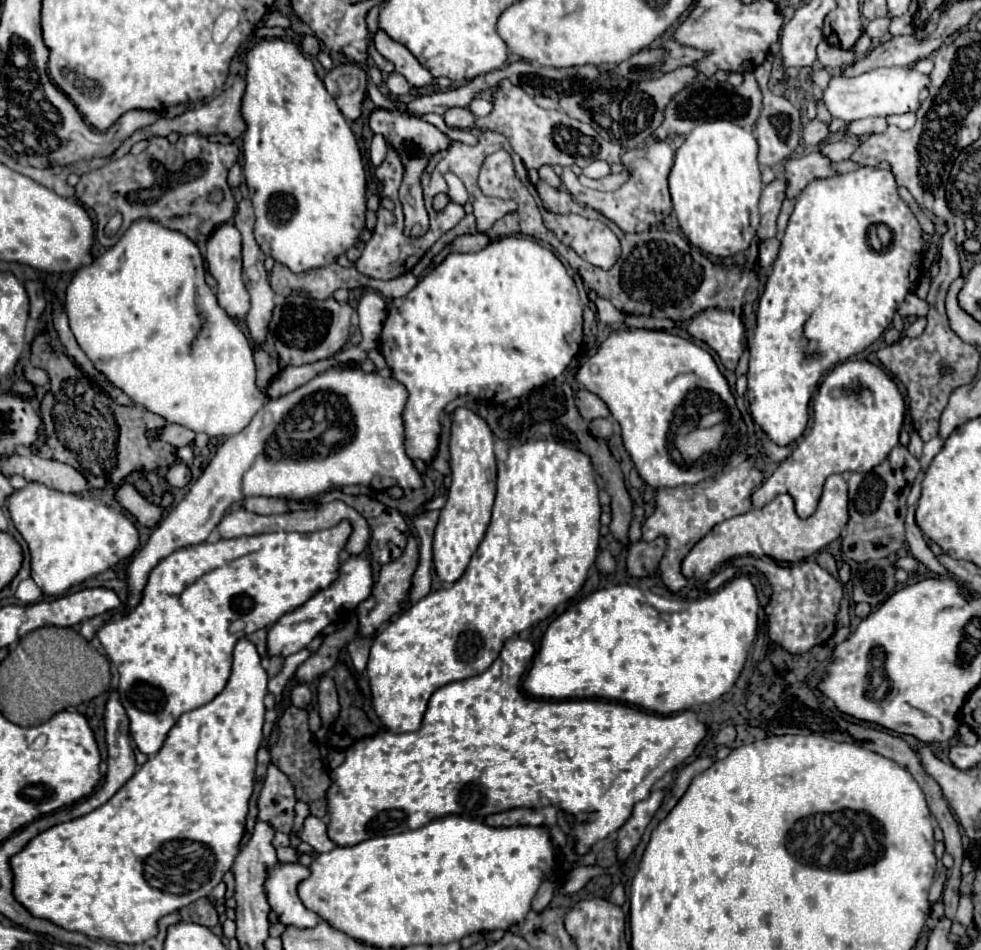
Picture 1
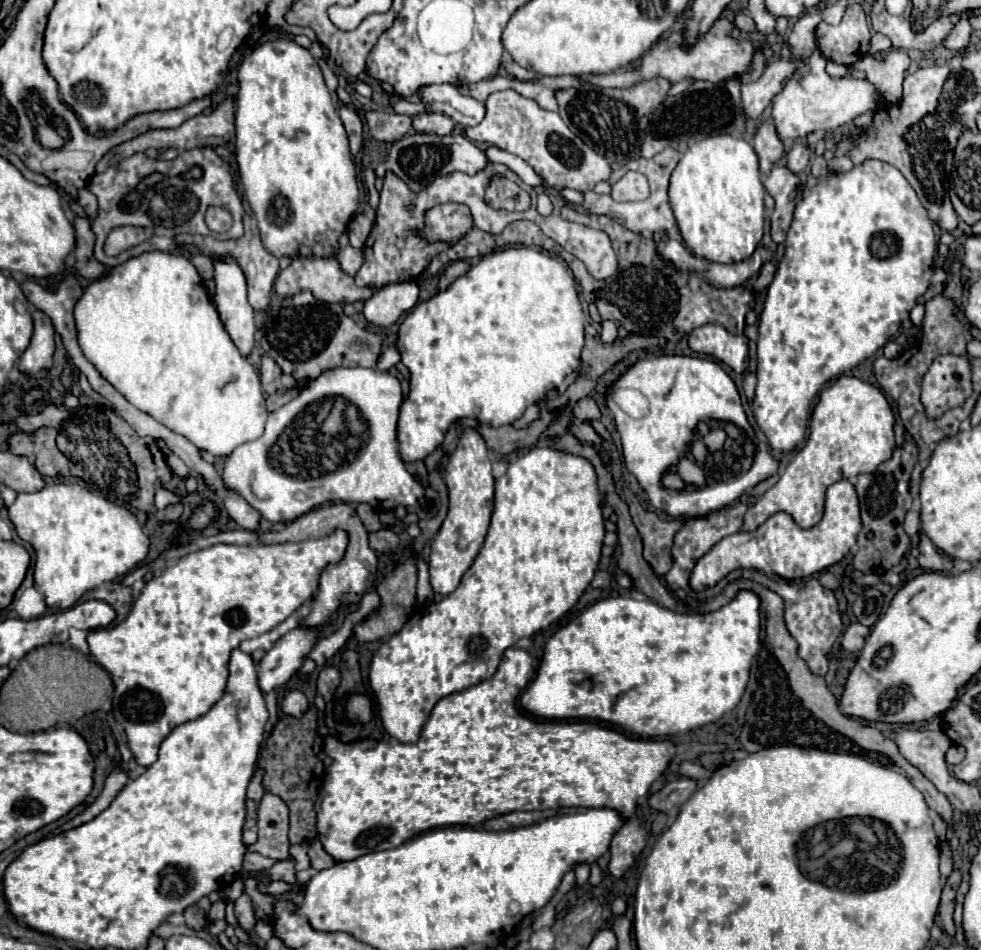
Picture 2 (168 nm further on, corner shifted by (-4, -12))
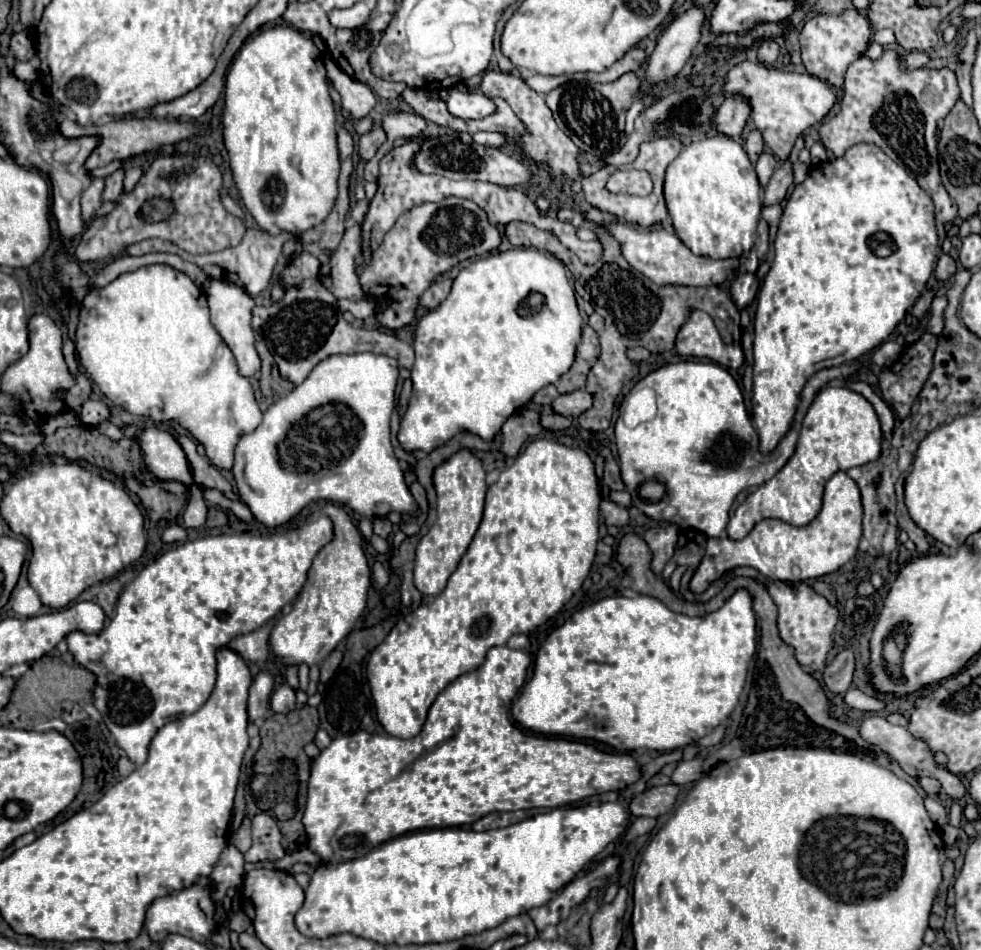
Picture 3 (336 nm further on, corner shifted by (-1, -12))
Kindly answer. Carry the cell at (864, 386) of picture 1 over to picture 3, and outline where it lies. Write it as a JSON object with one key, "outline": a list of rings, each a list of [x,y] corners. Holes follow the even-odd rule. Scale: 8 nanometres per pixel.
{"outline":[[[822,388],[804,416],[794,456],[772,480],[764,482],[746,496],[746,510],[744,502],[736,508],[726,526],[728,538],[742,540],[754,528],[754,524],[764,518],[778,518],[792,526],[804,526],[812,522],[820,512],[828,478],[840,470],[876,460],[880,456],[880,442],[882,430],[878,416],[864,396],[848,388]]]}

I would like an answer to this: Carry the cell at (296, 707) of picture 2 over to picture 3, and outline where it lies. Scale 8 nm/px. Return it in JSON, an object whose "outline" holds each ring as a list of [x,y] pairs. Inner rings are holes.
{"outline":[[[282,684],[280,688],[276,688],[272,692],[270,704],[272,704],[272,710],[274,712],[286,714],[286,712],[290,712],[290,710],[296,708],[296,694],[294,694],[294,690],[288,684]]]}

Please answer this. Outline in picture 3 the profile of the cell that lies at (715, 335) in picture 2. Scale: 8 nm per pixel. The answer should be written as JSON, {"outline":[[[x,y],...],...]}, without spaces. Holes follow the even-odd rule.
{"outline":[[[692,310],[676,338],[676,352],[682,356],[710,358],[726,368],[740,368],[744,352],[740,346],[724,344],[712,318],[704,310]]]}

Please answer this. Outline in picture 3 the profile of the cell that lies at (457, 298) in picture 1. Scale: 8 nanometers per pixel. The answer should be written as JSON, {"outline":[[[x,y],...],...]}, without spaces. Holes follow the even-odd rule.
{"outline":[[[516,247],[474,260],[460,270],[448,298],[436,310],[430,310],[416,326],[412,398],[398,432],[402,448],[408,452],[432,452],[464,430],[482,440],[492,440],[502,424],[540,388],[558,382],[560,376],[568,372],[580,342],[580,330],[582,318],[574,288],[558,258],[548,258],[540,250]]]}

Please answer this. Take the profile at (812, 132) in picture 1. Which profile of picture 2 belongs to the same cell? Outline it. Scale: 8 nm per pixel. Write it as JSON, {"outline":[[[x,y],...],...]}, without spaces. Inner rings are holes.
{"outline":[[[795,142],[791,146],[791,150],[787,152],[787,168],[795,174],[801,174],[807,168],[809,158],[811,158],[811,150],[807,148],[807,144],[805,142]]]}

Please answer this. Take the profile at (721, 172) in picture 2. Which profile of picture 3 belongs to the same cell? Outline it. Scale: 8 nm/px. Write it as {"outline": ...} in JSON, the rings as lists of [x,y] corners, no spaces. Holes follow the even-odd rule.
{"outline":[[[728,136],[704,138],[686,146],[666,168],[664,196],[678,238],[700,256],[740,258],[754,246],[760,220],[760,184],[742,148]]]}

